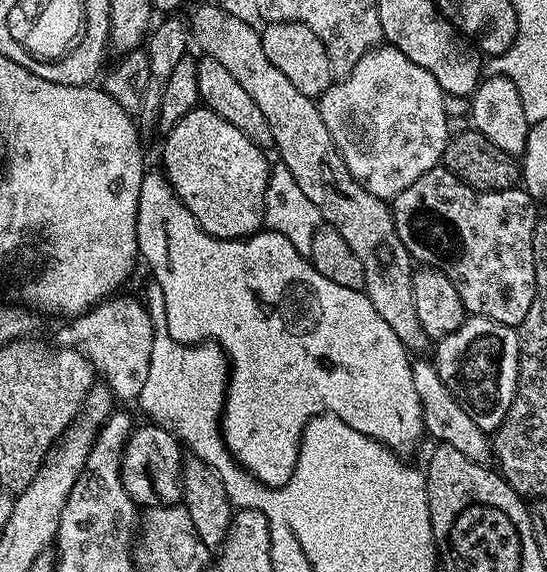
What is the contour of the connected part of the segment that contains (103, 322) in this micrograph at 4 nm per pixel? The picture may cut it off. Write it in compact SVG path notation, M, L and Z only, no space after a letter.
M120 296L93 305L71 323L64 323L56 333L55 344L78 350L93 370L104 376L101 377L103 384L108 386L113 398L135 402L150 372L150 351L154 351L156 328L152 326L153 314L144 310L142 302Z

